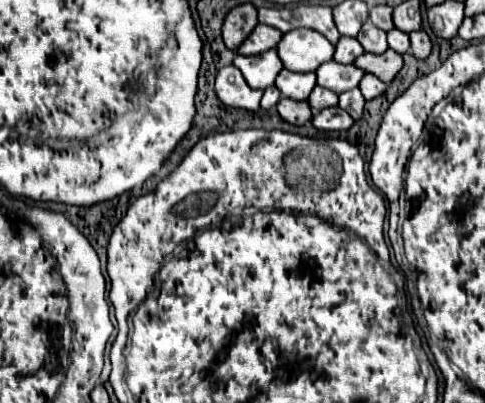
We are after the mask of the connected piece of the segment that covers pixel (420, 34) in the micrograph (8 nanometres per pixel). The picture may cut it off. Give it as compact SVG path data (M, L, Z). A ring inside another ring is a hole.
M412 31L410 33L410 41L412 41L412 53L414 53L414 57L418 57L418 59L426 59L428 55L430 55L430 51L432 51L432 43L430 43L430 37L428 37L428 33L426 31Z

